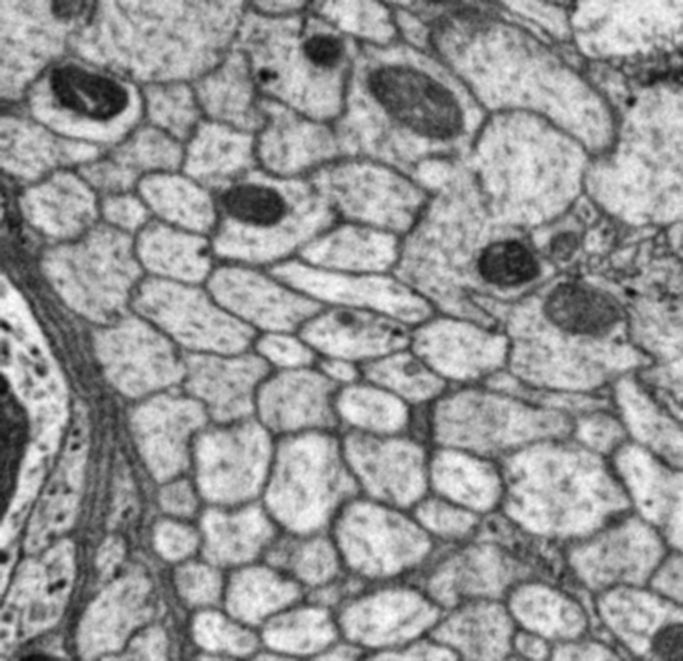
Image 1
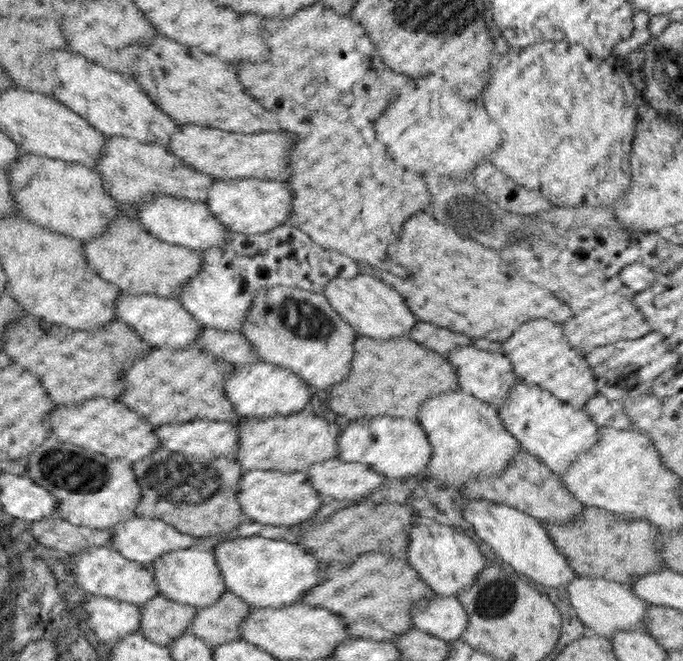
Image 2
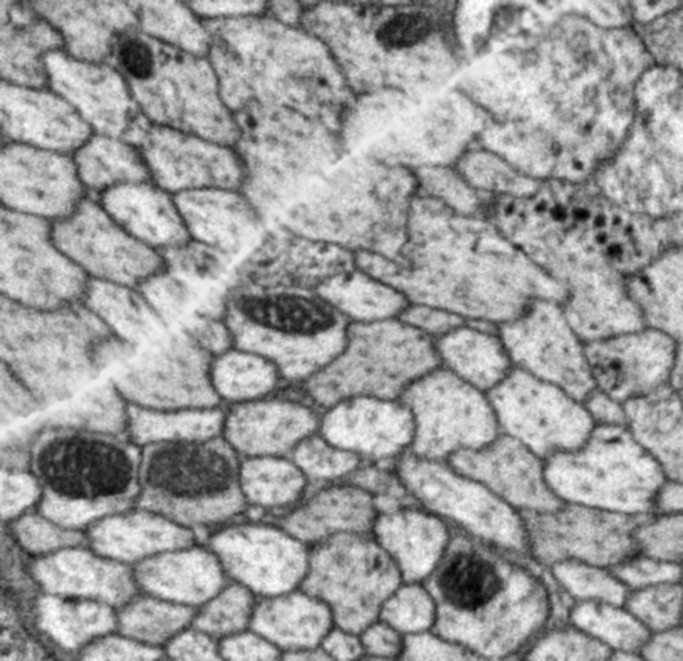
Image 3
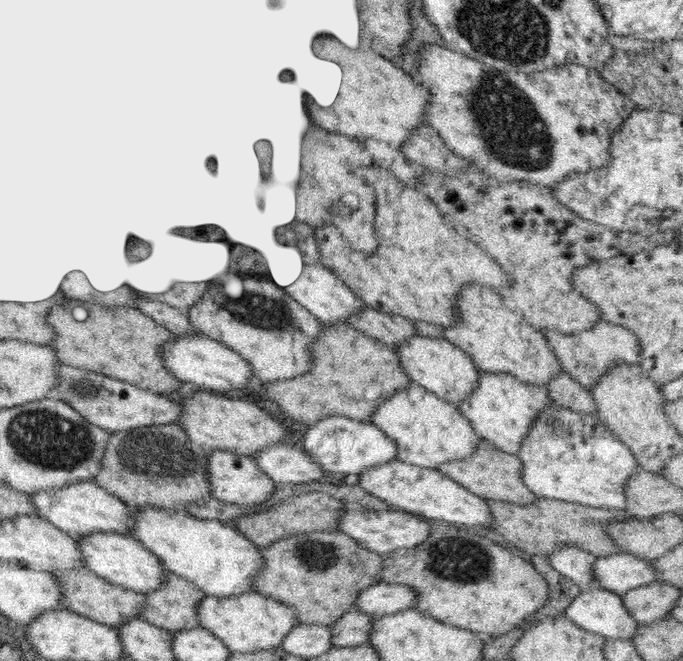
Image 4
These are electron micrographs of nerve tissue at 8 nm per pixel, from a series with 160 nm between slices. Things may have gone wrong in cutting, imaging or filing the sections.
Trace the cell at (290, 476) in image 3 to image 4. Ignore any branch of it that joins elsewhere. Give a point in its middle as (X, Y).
(237, 480)

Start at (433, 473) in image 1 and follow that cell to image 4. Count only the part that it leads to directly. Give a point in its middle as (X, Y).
(348, 447)

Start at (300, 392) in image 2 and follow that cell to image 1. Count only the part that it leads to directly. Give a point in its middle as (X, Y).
(363, 406)

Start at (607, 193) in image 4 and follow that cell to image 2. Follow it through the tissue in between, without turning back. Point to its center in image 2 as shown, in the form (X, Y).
(678, 172)

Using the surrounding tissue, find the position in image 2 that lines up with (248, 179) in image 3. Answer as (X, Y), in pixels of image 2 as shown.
(256, 158)

